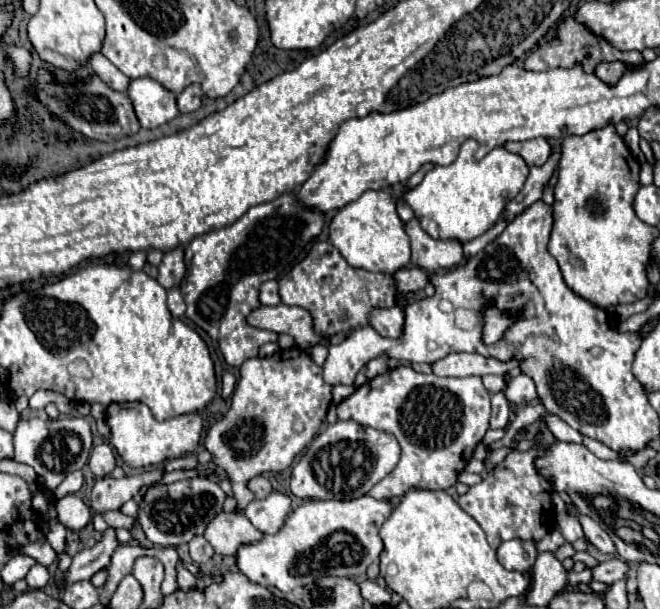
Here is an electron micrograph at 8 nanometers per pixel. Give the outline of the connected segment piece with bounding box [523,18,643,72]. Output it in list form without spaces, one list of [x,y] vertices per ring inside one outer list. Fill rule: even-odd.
[[[565,18],[557,26],[557,34],[551,40],[547,40],[545,44],[539,44],[533,52],[527,54],[527,58],[523,60],[523,68],[525,70],[549,70],[549,68],[559,68],[559,66],[569,68],[573,66],[573,62],[581,62],[585,72],[593,72],[599,62],[613,62],[613,60],[623,60],[627,64],[641,64],[643,56],[641,52],[619,52],[605,38],[595,36],[585,24],[577,22],[575,18]]]

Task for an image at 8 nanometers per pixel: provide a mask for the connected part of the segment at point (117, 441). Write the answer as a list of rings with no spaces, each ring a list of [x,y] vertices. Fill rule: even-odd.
[[[125,402],[125,404],[111,404],[107,408],[107,424],[111,428],[111,446],[117,450],[121,460],[131,468],[151,468],[159,466],[165,460],[185,456],[193,452],[199,444],[203,420],[197,412],[181,414],[169,420],[155,420],[151,410],[141,402]]]

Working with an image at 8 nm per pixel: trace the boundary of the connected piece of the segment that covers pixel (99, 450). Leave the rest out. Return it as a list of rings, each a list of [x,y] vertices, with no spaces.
[[[99,444],[91,450],[91,458],[89,458],[89,468],[97,478],[103,478],[105,474],[109,474],[115,468],[115,456],[113,456],[113,448],[109,444]]]

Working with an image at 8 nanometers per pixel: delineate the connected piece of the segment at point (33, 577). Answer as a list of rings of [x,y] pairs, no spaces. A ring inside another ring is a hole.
[[[35,564],[31,570],[29,570],[29,576],[25,576],[27,584],[31,590],[39,590],[39,588],[45,588],[47,582],[49,582],[49,570],[41,564]]]

